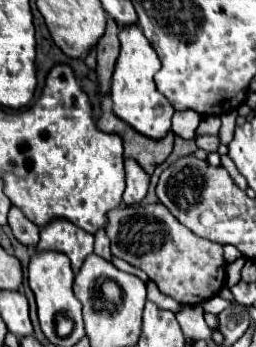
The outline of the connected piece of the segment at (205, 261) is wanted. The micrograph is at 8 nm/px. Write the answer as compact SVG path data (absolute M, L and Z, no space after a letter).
M151 203L151 205L125 205L119 209L113 209L107 215L107 237L111 239L111 253L119 259L125 259L127 263L143 269L159 287L161 293L173 297L175 301L183 305L199 305L207 301L209 297L217 295L225 283L225 259L223 249L219 243L213 243L209 239L201 239L199 235L191 233L183 223L179 223L169 209L163 207L163 203Z

